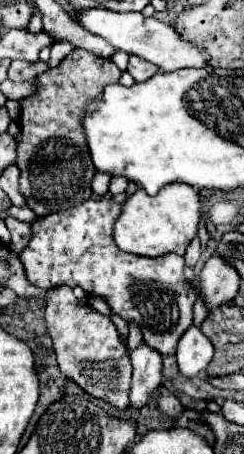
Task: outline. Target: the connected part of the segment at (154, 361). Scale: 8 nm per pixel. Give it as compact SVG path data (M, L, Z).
M142 342L138 348L130 350L130 362L134 368L130 406L142 408L150 394L162 384L162 356Z

